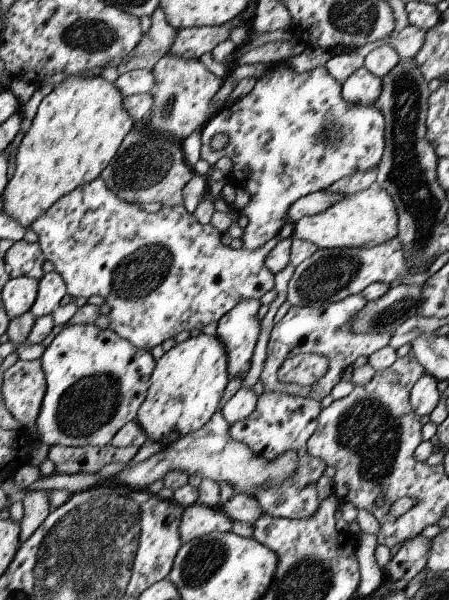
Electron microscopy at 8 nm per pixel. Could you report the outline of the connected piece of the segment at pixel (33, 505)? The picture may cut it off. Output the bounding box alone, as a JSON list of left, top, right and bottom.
[19,490,49,543]

